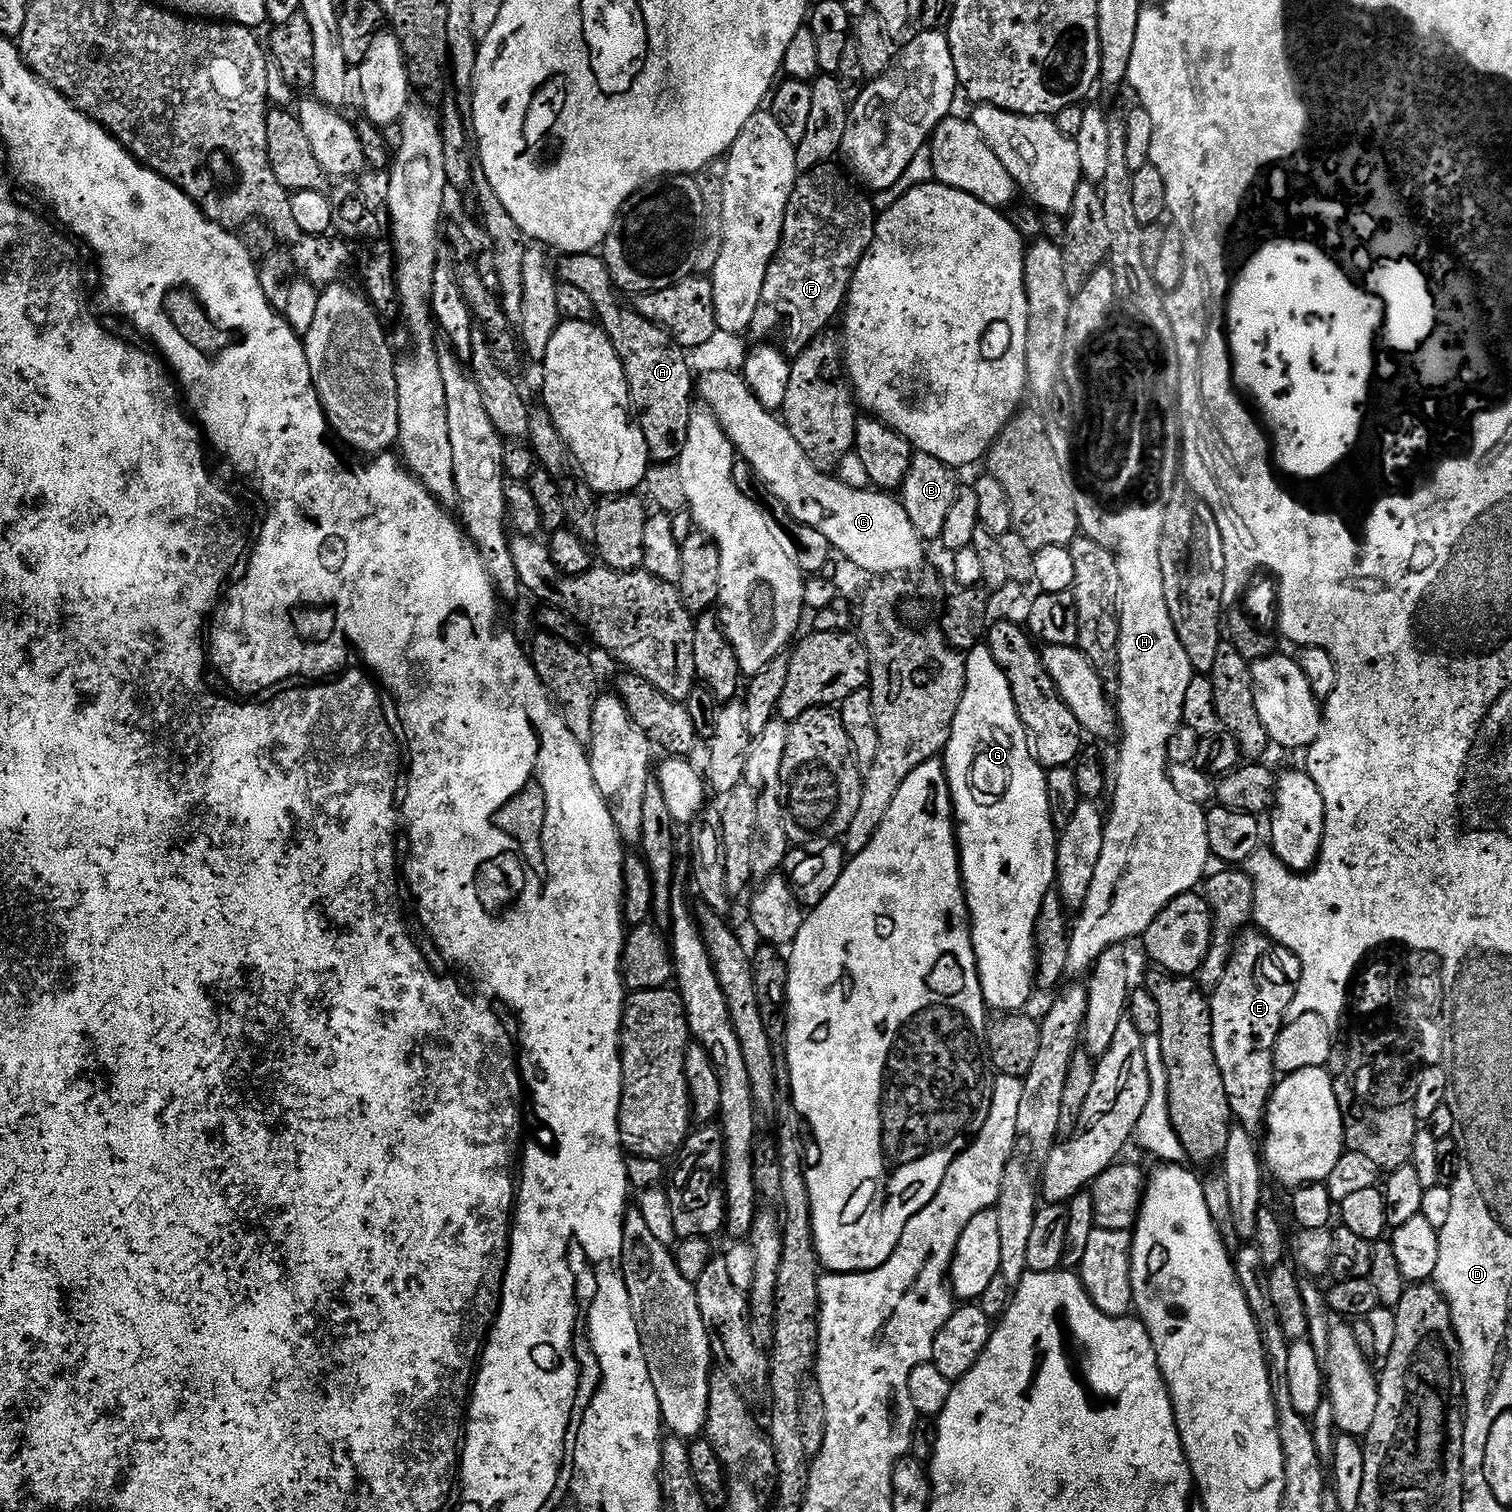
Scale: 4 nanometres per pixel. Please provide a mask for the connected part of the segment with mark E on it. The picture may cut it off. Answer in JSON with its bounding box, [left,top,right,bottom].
[1210,931,1294,1138]

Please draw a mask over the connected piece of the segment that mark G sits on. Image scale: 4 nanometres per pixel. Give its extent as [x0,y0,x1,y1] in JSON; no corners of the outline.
[942,646,1057,1014]

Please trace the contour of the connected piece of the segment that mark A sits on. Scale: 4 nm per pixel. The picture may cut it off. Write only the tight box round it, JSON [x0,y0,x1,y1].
[554,251,694,464]

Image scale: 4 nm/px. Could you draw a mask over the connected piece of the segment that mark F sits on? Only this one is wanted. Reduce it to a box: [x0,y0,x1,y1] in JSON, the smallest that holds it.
[748,162,878,358]

